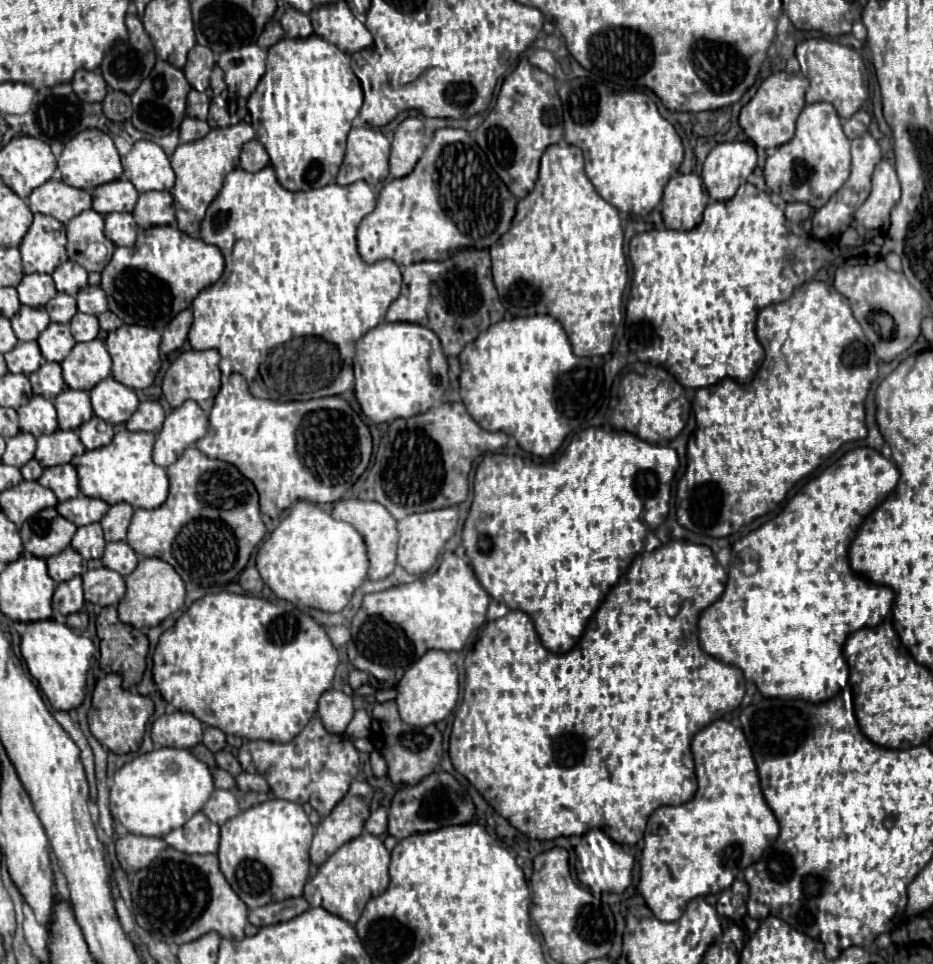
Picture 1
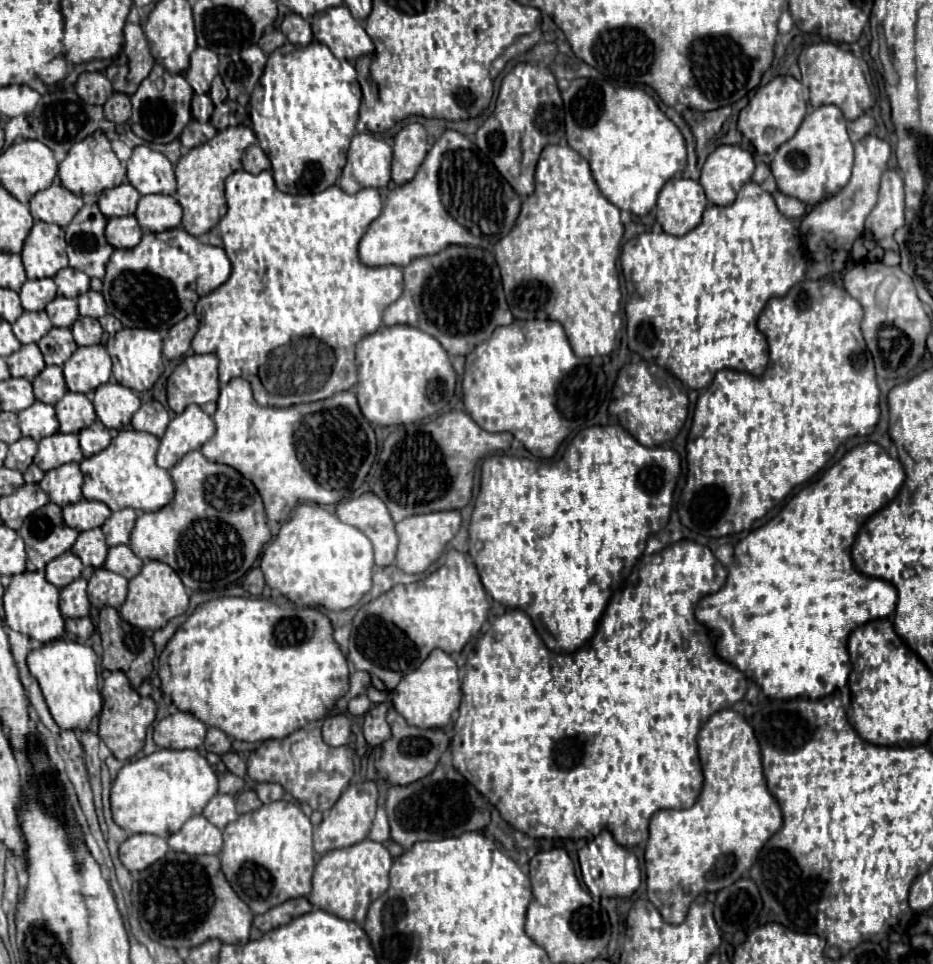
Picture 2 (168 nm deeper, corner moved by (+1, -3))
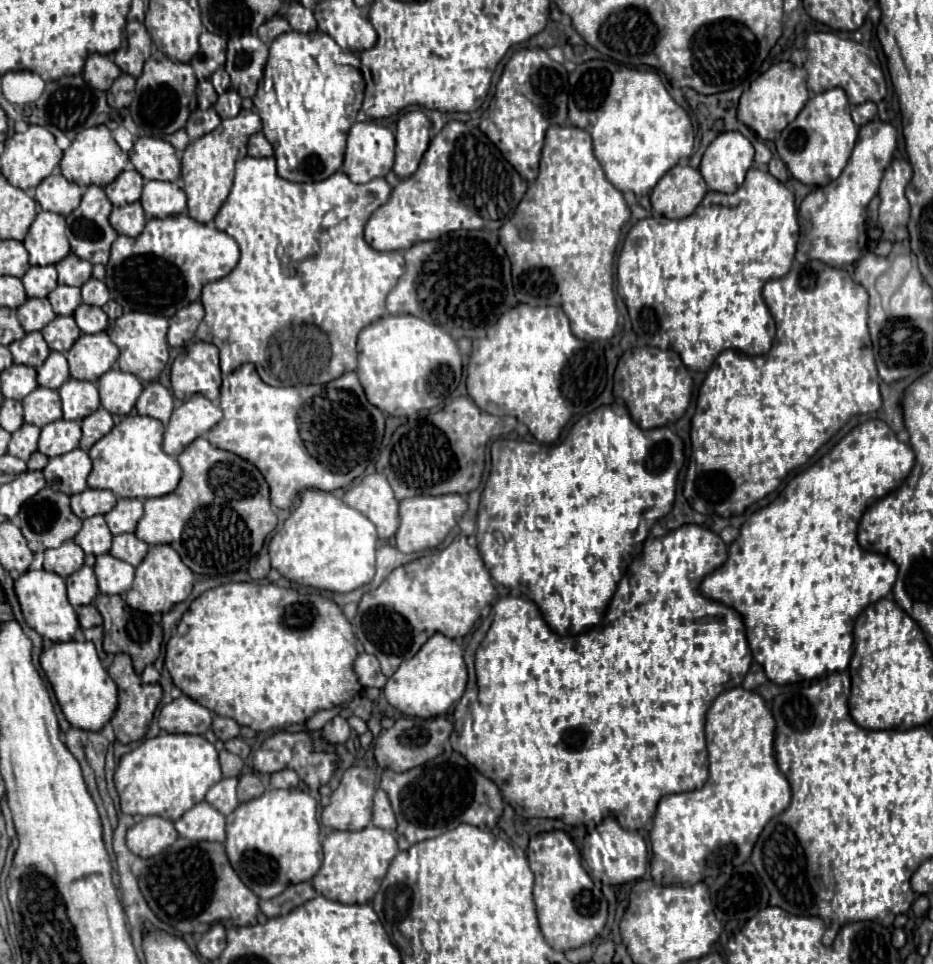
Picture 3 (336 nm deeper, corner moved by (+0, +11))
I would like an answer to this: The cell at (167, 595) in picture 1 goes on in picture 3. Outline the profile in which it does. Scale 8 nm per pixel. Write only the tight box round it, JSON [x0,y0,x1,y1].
[124,544,194,614]

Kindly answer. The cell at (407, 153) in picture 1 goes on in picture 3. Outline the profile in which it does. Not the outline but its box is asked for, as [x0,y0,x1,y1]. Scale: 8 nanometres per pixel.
[394,110,430,180]

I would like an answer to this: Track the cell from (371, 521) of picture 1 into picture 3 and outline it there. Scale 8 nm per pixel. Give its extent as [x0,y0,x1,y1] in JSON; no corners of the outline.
[342,474,398,538]

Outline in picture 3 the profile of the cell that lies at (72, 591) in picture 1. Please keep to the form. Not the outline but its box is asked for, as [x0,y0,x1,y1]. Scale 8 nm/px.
[66,566,98,608]

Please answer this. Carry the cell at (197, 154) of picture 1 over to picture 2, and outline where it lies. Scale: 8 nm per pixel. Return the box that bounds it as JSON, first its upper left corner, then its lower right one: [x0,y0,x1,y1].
[175,126,255,236]

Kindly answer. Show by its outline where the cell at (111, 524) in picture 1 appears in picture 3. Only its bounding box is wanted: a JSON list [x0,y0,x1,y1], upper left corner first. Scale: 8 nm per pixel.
[104,498,144,534]

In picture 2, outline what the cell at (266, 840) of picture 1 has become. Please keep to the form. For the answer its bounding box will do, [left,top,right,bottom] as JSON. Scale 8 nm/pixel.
[221,802,315,914]

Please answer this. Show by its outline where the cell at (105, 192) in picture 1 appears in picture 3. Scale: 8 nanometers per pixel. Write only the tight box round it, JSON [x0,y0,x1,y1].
[104,170,144,206]

